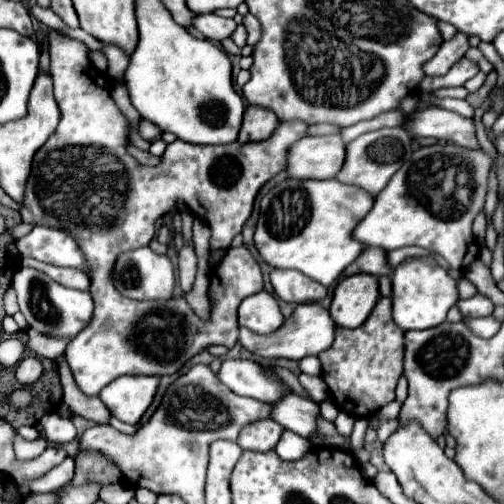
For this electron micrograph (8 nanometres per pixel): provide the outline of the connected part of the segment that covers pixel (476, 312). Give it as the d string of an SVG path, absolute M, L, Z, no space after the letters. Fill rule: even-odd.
M473 295L469 299L463 299L457 303L459 311L463 317L487 317L493 313L493 303L491 299L483 297L483 295Z

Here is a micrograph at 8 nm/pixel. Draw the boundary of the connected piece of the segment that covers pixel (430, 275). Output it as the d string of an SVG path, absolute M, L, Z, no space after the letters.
M429 257L407 259L395 267L391 275L393 285L393 321L403 329L429 329L437 327L445 321L447 311L457 303L457 281L447 275L443 267L439 267Z

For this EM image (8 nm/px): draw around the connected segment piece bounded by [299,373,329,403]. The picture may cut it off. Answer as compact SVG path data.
M299 375L299 381L303 385L303 389L307 391L307 397L311 397L315 403L321 403L325 397L329 397L325 383L319 377L311 377L311 375Z

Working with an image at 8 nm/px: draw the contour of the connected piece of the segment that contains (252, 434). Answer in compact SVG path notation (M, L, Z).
M263 419L263 421L255 421L249 427L245 427L237 439L237 443L247 449L247 451L271 451L275 449L275 445L279 443L281 435L283 435L283 427L279 423L275 423L273 419Z

